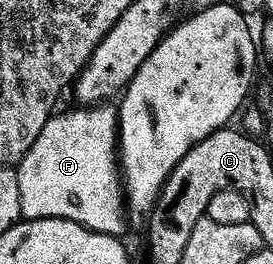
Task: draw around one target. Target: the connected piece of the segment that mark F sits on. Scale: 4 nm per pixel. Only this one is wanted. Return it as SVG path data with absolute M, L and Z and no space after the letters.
M99 104L77 108L78 110L70 110L67 114L62 114L63 112L55 113L54 117L50 119L49 124L44 128L44 132L40 132L40 140L36 140L36 144L32 144L32 148L26 153L24 160L18 163L16 167L20 180L20 208L22 209L23 219L63 218L101 234L125 235L126 222L122 219L122 210L124 214L124 182L120 177L120 114L115 107L114 110L112 107L113 105L110 104Z

